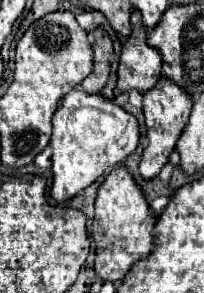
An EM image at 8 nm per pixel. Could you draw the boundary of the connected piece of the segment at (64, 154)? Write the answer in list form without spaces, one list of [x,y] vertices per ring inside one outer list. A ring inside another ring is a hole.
[[[81,87],[69,91],[53,115],[53,135],[49,143],[53,149],[51,199],[55,203],[73,199],[101,175],[123,163],[137,149],[137,143],[139,123],[131,113],[123,111],[103,95],[85,93]]]

